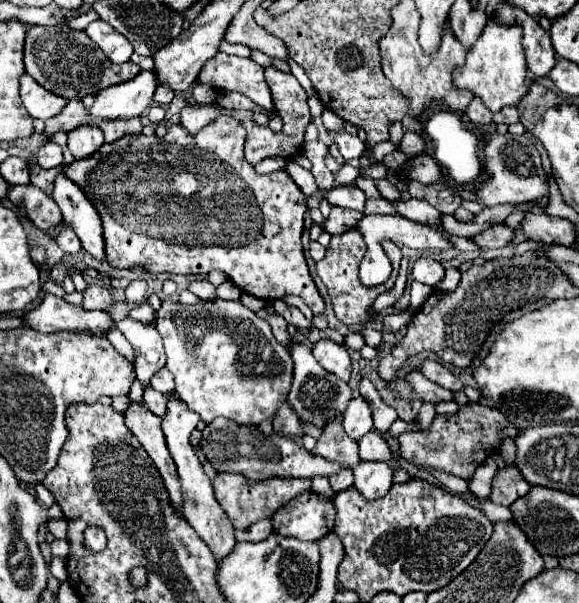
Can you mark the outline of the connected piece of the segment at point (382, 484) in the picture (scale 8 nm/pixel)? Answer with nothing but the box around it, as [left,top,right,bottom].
[354,461,394,499]

